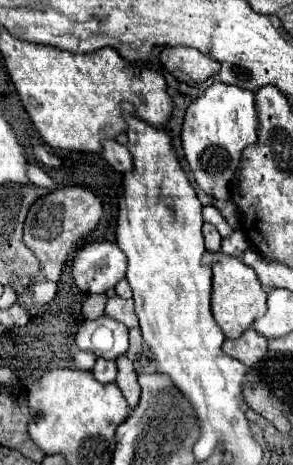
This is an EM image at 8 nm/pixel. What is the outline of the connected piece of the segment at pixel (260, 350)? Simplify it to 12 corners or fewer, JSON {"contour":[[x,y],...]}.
{"contour":[[255,330],[227,338],[223,352],[251,368],[267,354],[267,338]]}

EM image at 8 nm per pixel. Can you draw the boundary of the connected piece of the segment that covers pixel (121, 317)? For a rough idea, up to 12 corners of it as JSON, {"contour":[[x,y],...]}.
{"contour":[[107,300],[105,316],[137,328],[133,300]]}

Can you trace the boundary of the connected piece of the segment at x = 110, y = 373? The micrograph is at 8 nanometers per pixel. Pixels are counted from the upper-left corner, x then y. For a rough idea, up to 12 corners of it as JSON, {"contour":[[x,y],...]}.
{"contour":[[99,358],[91,372],[99,382],[115,382],[113,360]]}

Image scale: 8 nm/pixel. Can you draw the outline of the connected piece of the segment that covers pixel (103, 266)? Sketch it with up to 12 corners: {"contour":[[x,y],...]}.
{"contour":[[111,242],[85,244],[73,260],[79,290],[99,294],[125,278]]}

